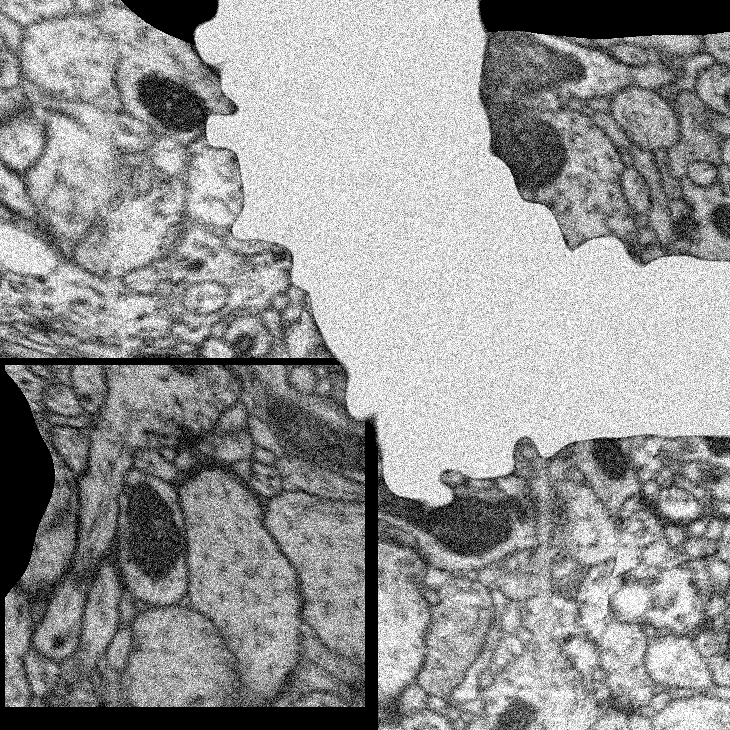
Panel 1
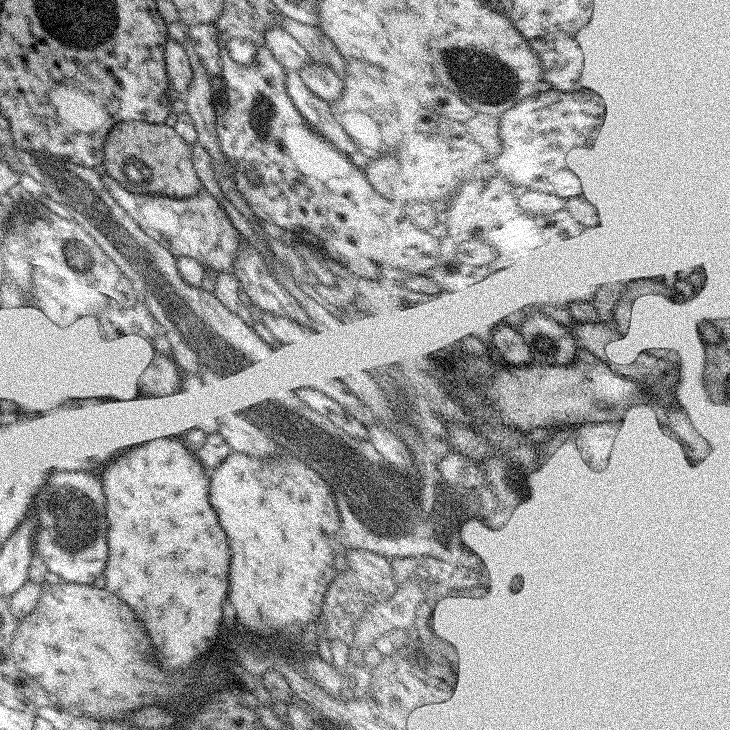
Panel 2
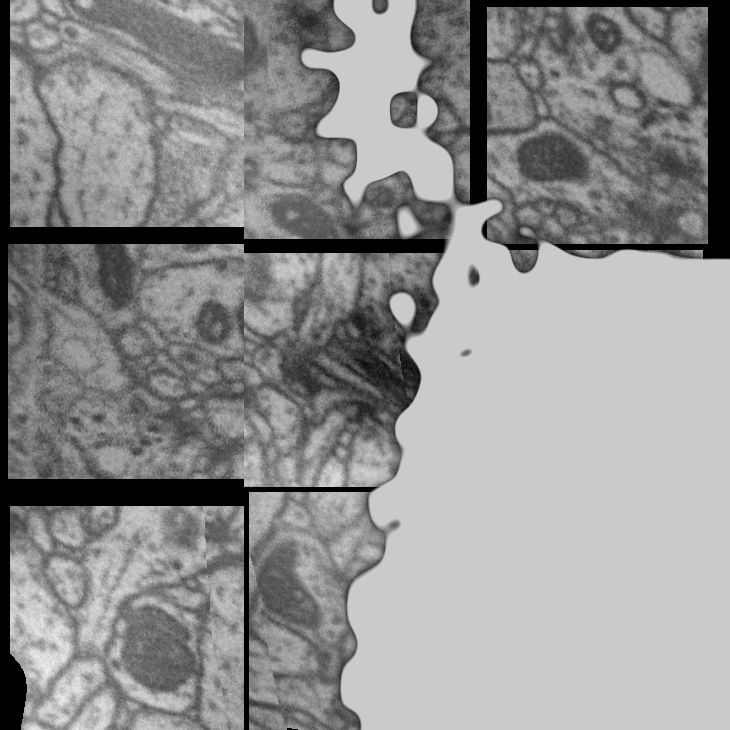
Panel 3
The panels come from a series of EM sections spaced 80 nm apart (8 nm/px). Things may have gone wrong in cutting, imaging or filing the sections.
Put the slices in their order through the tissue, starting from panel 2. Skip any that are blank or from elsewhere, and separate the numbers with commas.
2, 1, 3

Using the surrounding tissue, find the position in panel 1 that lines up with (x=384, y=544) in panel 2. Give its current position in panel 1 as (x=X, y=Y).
(x=479, y=564)

